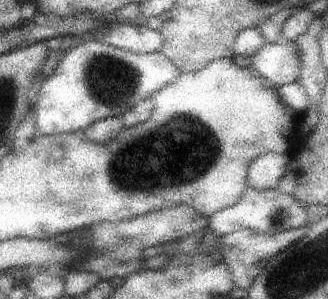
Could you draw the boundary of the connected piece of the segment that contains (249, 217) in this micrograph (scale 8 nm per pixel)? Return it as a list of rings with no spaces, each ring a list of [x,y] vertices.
[[[248,185],[242,198],[224,210],[212,214],[208,218],[209,227],[216,230],[218,234],[230,234],[238,229],[250,229],[257,233],[276,234],[294,230],[305,226],[309,221],[307,219],[308,205],[298,200],[294,195],[280,192],[278,189],[262,190],[258,192],[256,188]]]

